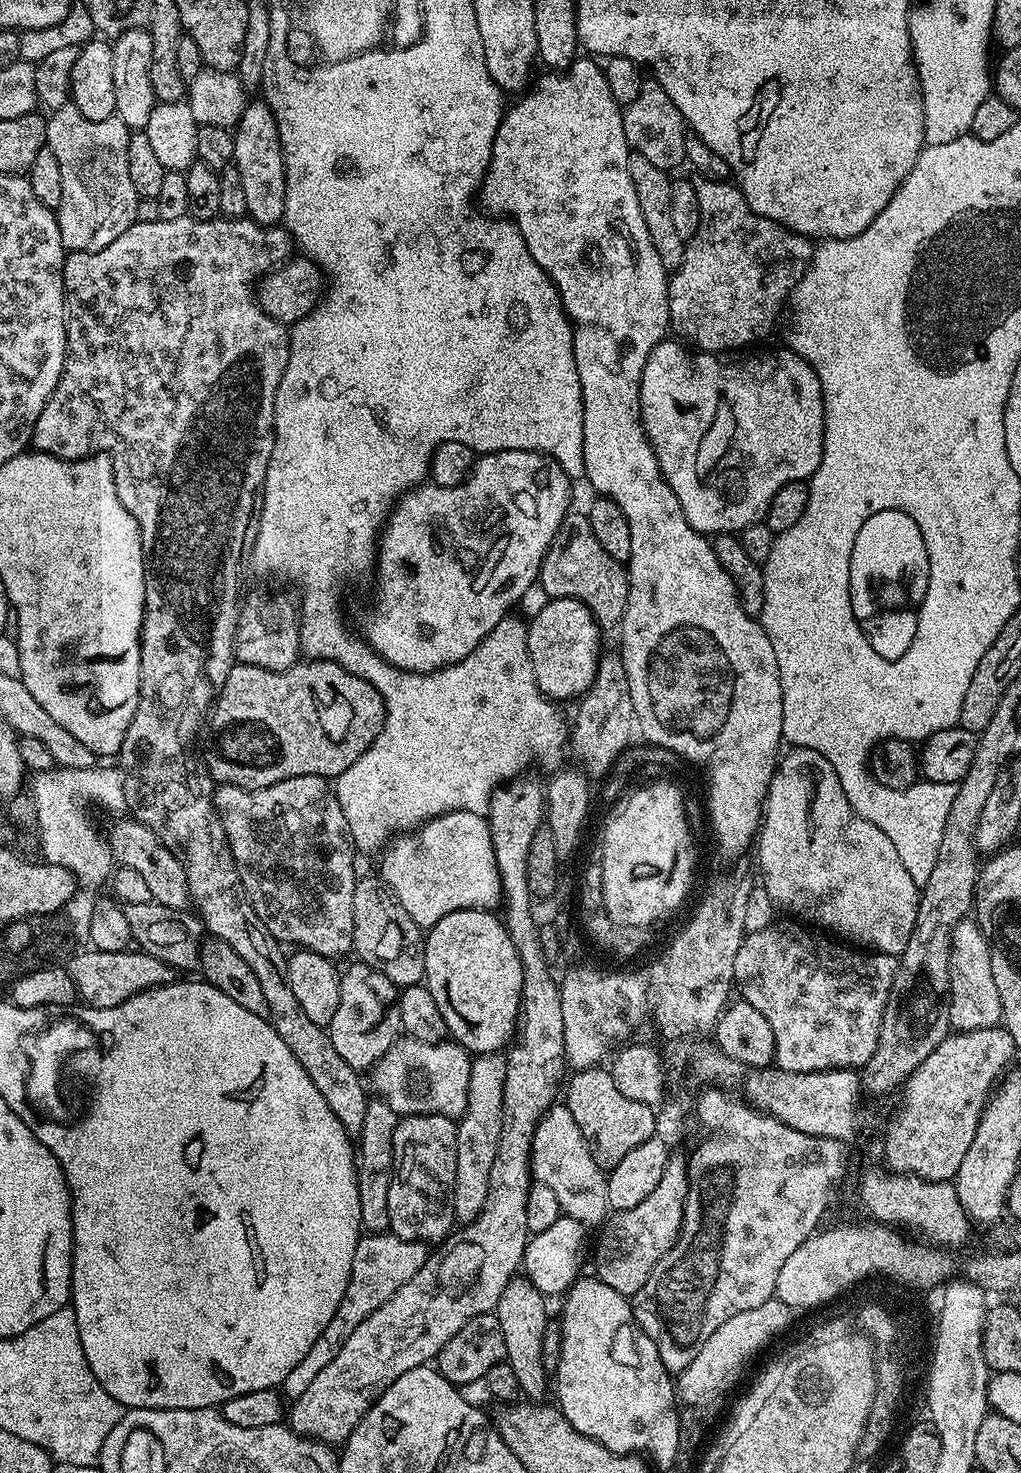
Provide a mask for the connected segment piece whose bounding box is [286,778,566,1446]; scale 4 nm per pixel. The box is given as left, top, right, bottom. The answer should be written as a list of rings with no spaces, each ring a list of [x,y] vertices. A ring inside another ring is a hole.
[[[517,779],[509,787],[513,787],[509,792],[501,791],[498,802],[492,803],[486,813],[500,875],[502,909],[504,908],[502,919],[522,962],[518,1035],[506,1052],[508,1065],[502,1094],[502,1134],[498,1138],[498,1155],[494,1158],[494,1166],[490,1170],[490,1191],[486,1193],[486,1206],[482,1206],[478,1218],[453,1231],[452,1235],[429,1255],[422,1270],[418,1270],[418,1274],[414,1274],[414,1278],[406,1282],[406,1286],[402,1286],[397,1292],[390,1294],[386,1302],[382,1302],[382,1306],[378,1306],[378,1310],[374,1310],[374,1314],[370,1314],[370,1318],[366,1318],[366,1322],[362,1322],[362,1326],[358,1326],[358,1330],[354,1330],[354,1334],[350,1334],[346,1342],[342,1342],[338,1354],[334,1354],[334,1362],[330,1362],[330,1366],[326,1366],[318,1373],[318,1378],[310,1382],[306,1394],[297,1396],[291,1401],[286,1420],[292,1431],[297,1432],[299,1436],[310,1436],[314,1440],[322,1440],[325,1444],[333,1446],[343,1445],[344,1441],[350,1439],[359,1429],[356,1427],[363,1420],[365,1423],[366,1417],[376,1405],[376,1400],[385,1390],[394,1386],[398,1378],[408,1375],[410,1370],[423,1368],[429,1362],[435,1361],[442,1346],[446,1346],[446,1342],[450,1342],[450,1338],[454,1338],[454,1334],[458,1334],[458,1330],[462,1330],[462,1326],[466,1326],[470,1318],[478,1318],[478,1314],[493,1311],[498,1298],[502,1298],[502,1290],[506,1290],[508,1283],[521,1271],[524,1251],[530,1239],[526,1226],[526,1198],[534,1183],[532,1174],[534,1130],[536,1124],[548,1113],[548,1109],[557,1103],[559,1096],[556,1095],[559,1092],[561,1095],[562,1085],[566,1080],[560,985],[558,976],[552,973],[553,965],[542,950],[540,928],[532,917],[534,897],[528,885],[528,851],[530,842],[534,842],[534,834],[546,820],[546,792],[541,785],[539,788],[534,781],[528,779]]]

